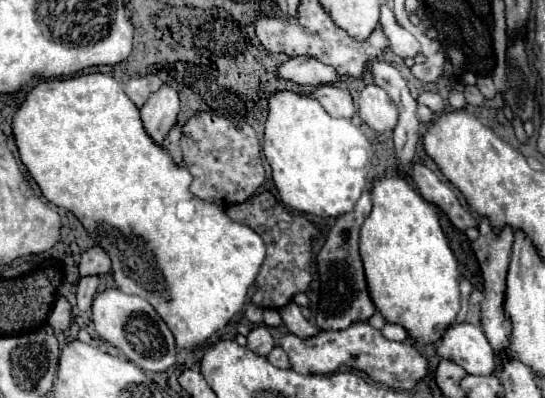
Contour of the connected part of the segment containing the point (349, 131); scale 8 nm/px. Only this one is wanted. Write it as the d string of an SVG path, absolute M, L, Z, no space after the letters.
M279 90L269 96L263 152L273 168L273 180L285 206L315 214L341 216L353 210L367 188L373 148L367 136L347 118L329 116L317 98L299 90Z

